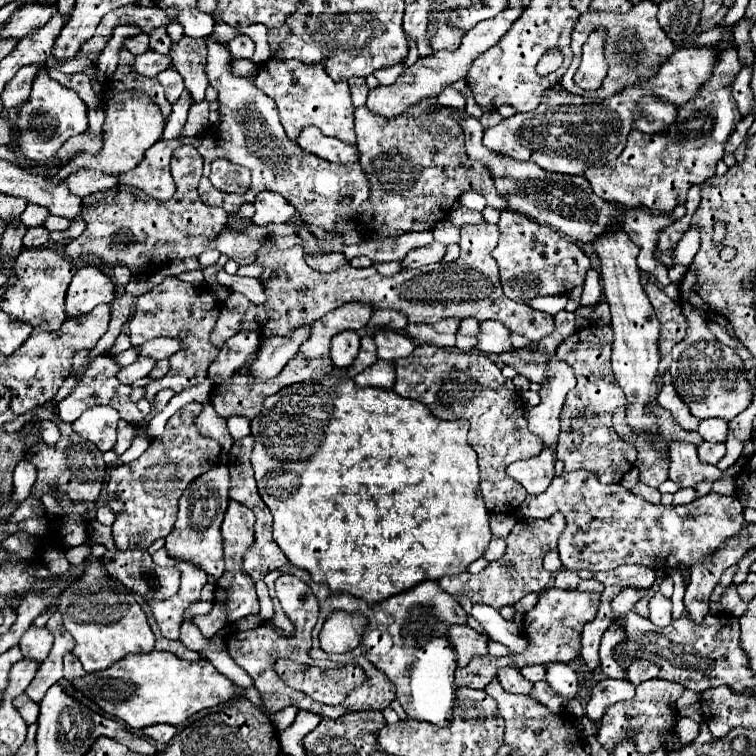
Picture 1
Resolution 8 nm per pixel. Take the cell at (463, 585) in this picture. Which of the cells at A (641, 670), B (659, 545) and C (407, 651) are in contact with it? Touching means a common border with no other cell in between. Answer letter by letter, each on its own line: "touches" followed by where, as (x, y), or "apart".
A: apart
B: touches (548, 516)
C: touches (446, 591)

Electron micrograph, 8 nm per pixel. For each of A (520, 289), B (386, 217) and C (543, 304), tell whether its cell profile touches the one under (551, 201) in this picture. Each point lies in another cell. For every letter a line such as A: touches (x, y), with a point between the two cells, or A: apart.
A: touches (543, 224)
B: touches (482, 161)
C: apart

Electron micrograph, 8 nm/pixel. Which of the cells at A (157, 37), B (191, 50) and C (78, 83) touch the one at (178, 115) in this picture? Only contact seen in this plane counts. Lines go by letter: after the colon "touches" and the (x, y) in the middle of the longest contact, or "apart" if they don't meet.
A: apart
B: touches (189, 95)
C: apart

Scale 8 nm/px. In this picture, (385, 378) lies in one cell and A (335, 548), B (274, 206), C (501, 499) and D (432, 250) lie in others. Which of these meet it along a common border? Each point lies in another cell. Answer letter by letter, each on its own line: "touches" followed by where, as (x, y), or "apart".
A: touches (369, 386)
B: apart
C: touches (395, 375)
D: apart

